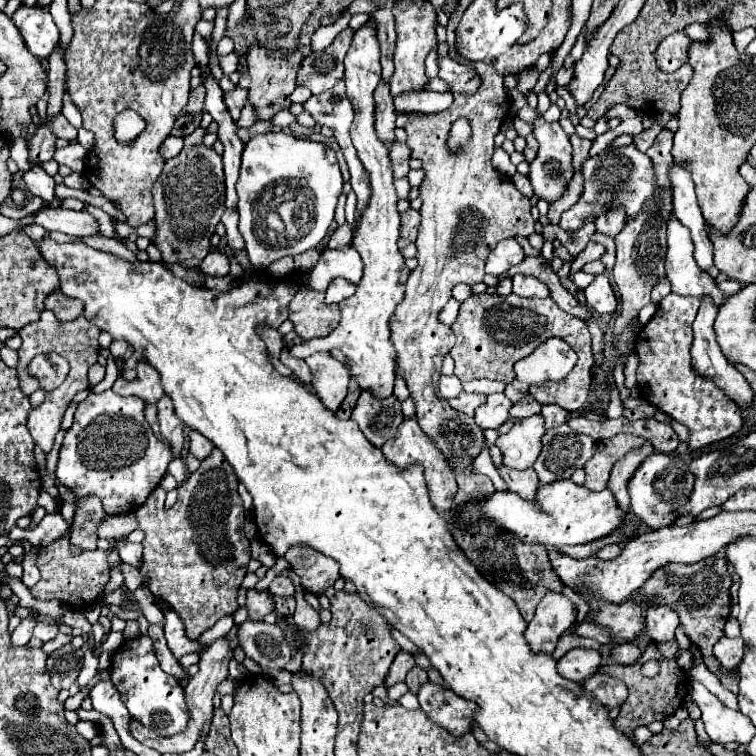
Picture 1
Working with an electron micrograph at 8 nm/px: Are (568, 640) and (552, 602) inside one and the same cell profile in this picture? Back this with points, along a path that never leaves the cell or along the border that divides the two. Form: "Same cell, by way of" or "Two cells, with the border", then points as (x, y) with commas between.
Two cells, with the border (552, 655), (553, 651), (555, 650), (556, 644), (558, 643), (559, 637), (565, 631), (571, 629)

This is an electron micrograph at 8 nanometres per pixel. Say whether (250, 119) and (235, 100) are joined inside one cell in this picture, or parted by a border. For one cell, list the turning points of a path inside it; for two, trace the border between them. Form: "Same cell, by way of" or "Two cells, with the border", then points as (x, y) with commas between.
Two cells, with the border (236, 122), (239, 120), (241, 111), (246, 105), (246, 102), (248, 101)

